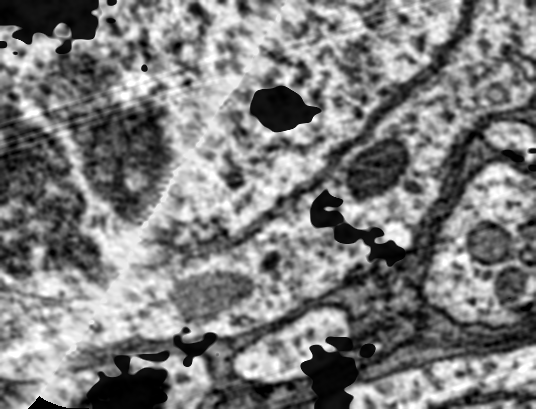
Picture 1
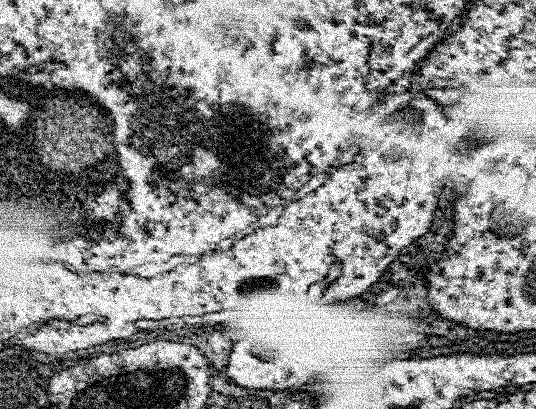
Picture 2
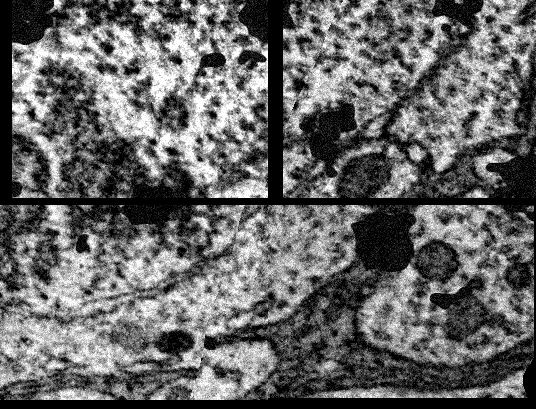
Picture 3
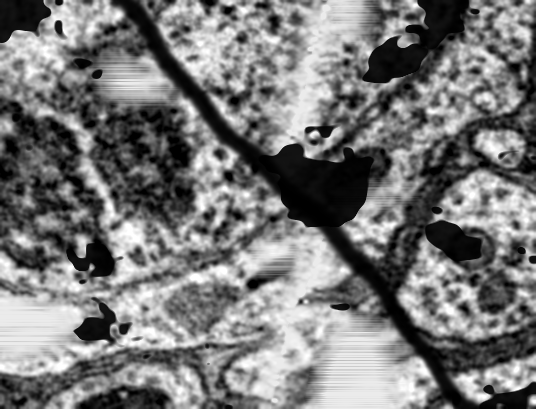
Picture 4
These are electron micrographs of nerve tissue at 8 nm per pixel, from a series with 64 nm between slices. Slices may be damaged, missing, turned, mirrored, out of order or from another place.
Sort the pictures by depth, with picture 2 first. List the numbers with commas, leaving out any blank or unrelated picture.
2, 3, 4, 1

